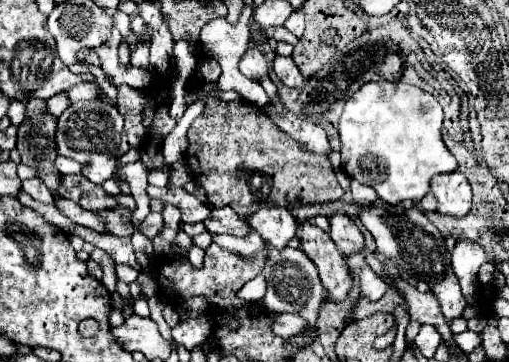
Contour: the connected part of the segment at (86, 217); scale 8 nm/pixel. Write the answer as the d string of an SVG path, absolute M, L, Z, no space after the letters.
M64 198L64 200L56 202L56 208L58 208L62 214L66 214L72 222L76 222L76 224L94 228L94 230L98 230L98 232L106 232L106 226L104 226L104 222L98 218L98 214L80 208L80 206L78 206L76 202L72 202L72 200L66 200L66 198Z

